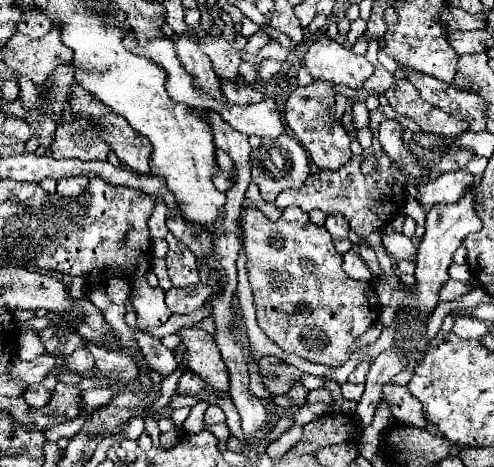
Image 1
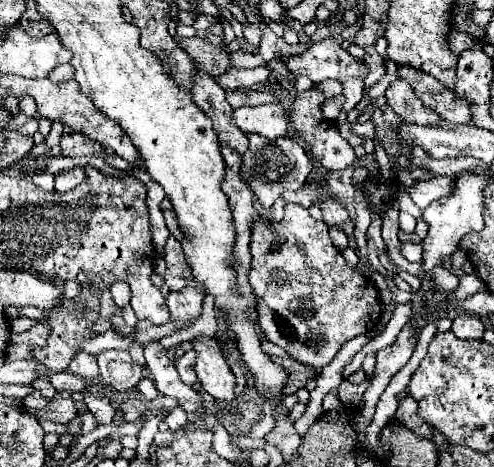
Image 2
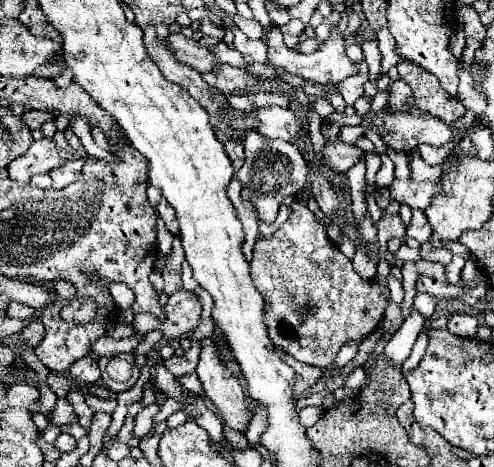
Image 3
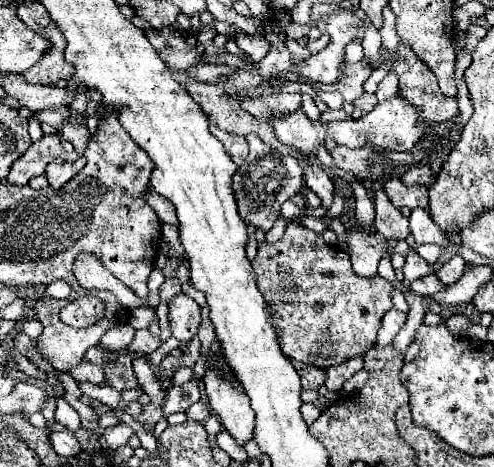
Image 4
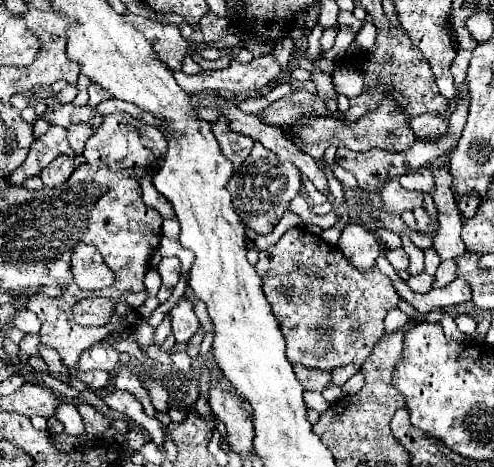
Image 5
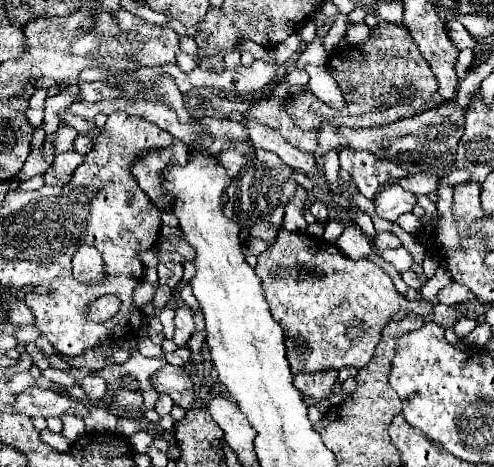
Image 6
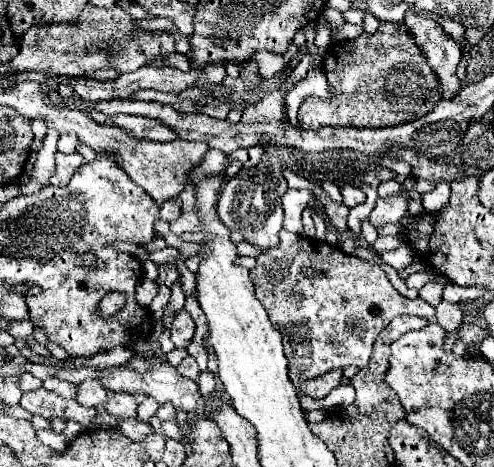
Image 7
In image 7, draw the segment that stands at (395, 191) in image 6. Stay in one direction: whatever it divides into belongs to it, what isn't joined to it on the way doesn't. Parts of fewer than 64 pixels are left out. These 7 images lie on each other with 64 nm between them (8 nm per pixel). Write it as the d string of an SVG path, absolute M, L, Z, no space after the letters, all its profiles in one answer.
M400 192L392 194L388 198L378 198L376 208L368 216L368 222L374 228L380 228L382 224L388 224L388 222L398 224L400 218L406 214L406 204L408 204L408 196L404 196Z

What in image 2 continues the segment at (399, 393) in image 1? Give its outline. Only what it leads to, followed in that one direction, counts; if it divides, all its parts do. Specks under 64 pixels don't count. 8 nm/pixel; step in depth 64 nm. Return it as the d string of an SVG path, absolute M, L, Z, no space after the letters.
M406 396L406 398L402 398L402 400L398 402L396 420L398 420L402 426L406 426L408 430L412 430L416 436L432 440L432 438L434 438L434 428L432 428L430 424L424 424L424 422L416 416L416 412L418 412L416 400L412 400L412 396Z

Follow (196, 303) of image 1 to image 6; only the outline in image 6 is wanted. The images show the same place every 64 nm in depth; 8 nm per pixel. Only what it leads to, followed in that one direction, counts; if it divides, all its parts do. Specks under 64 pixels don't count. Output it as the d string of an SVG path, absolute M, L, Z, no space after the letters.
M182 306L176 310L176 332L174 332L174 344L176 346L186 346L186 342L190 340L192 332L194 332L194 318L192 318L192 310L188 306Z

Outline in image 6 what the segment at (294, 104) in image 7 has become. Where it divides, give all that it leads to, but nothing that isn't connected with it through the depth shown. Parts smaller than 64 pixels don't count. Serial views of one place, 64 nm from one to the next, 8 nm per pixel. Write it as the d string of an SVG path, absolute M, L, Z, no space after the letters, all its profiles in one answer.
M306 66L306 72L310 76L308 84L306 84L306 92L310 94L316 94L320 100L325 102L332 108L342 109L345 104L345 100L338 88L336 82L332 82L334 78L330 76L328 68L326 66Z

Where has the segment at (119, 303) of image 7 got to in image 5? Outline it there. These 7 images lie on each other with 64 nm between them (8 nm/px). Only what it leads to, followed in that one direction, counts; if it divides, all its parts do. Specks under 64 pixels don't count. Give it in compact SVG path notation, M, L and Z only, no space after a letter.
M88 298L72 308L76 324L102 326L114 314L114 298Z

